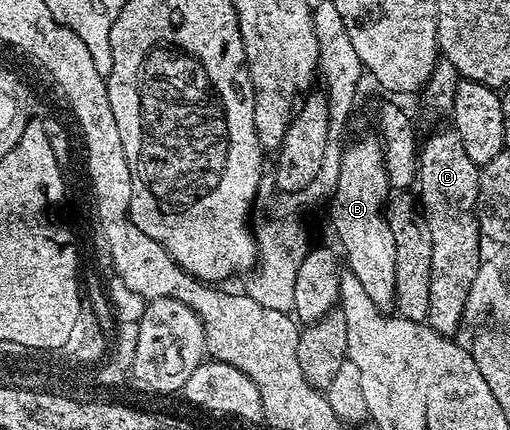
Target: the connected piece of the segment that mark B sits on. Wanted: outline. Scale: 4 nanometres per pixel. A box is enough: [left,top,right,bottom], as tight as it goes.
[329,136,397,310]

